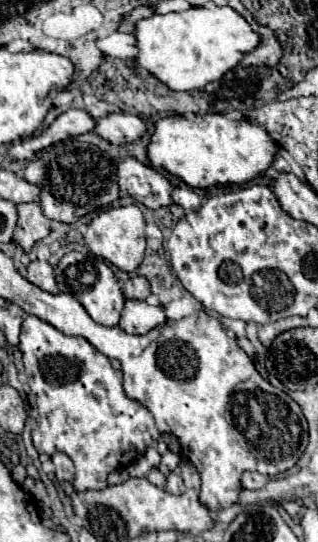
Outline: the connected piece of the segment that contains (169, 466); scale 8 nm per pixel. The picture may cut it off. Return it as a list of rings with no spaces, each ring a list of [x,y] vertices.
[[[167,451],[167,453],[161,457],[161,465],[159,465],[159,471],[161,471],[163,475],[167,475],[167,473],[175,471],[175,469],[179,467],[179,463],[181,463],[181,457],[179,457],[177,453],[171,453],[171,451]]]

